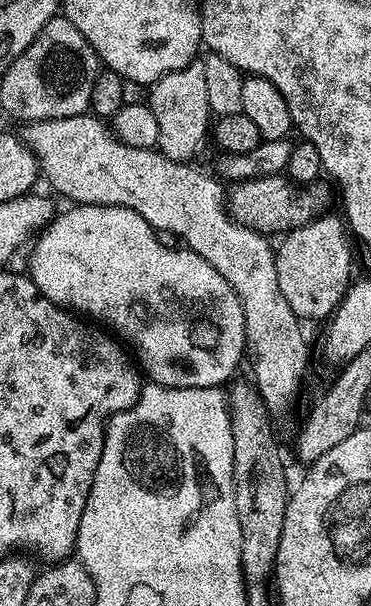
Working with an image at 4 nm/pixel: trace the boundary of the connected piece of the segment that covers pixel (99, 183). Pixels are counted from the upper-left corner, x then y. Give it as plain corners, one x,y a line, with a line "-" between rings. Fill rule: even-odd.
94,114
57,118
56,120
32,120
22,125
21,139
32,154
39,159
39,166
45,180
48,180
63,196
68,196
75,204
100,204
101,206
121,206
132,208
149,226
159,234
168,232
171,236
180,236
182,243
197,253
233,290
239,295
241,310
245,314
246,351
251,356
253,383
259,389
268,409
287,408
295,400
299,387
303,384
303,375
307,372
307,340
303,337
304,325
297,314
289,310
289,302
281,294
277,282
275,265
276,249
268,237
254,232
231,219
227,210
225,188
214,175
202,172
191,162
174,160
155,148
134,148
107,128
102,119

